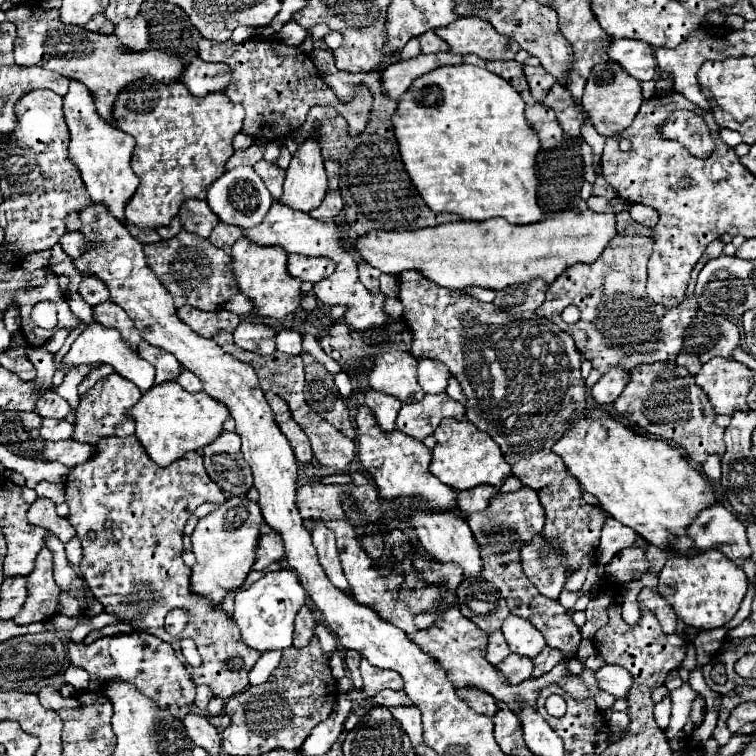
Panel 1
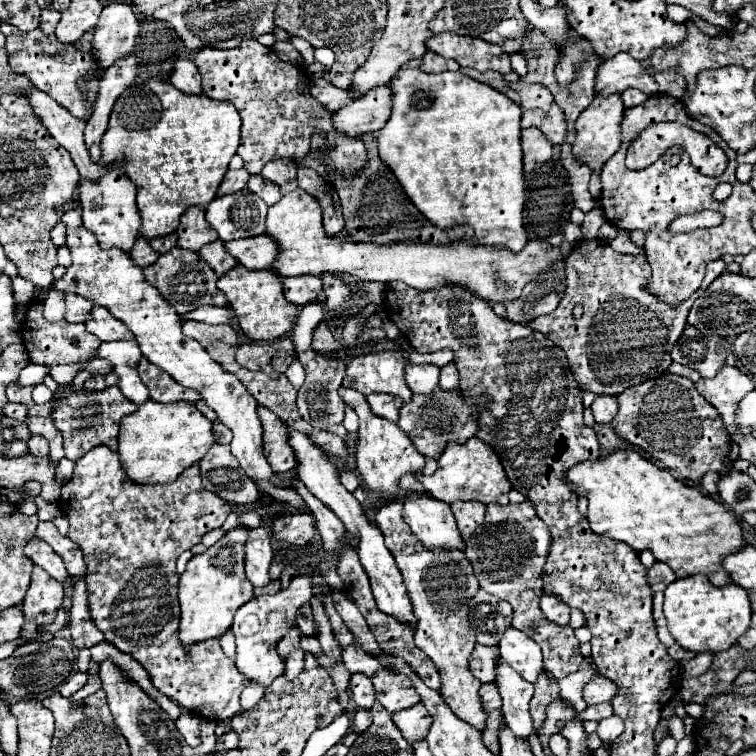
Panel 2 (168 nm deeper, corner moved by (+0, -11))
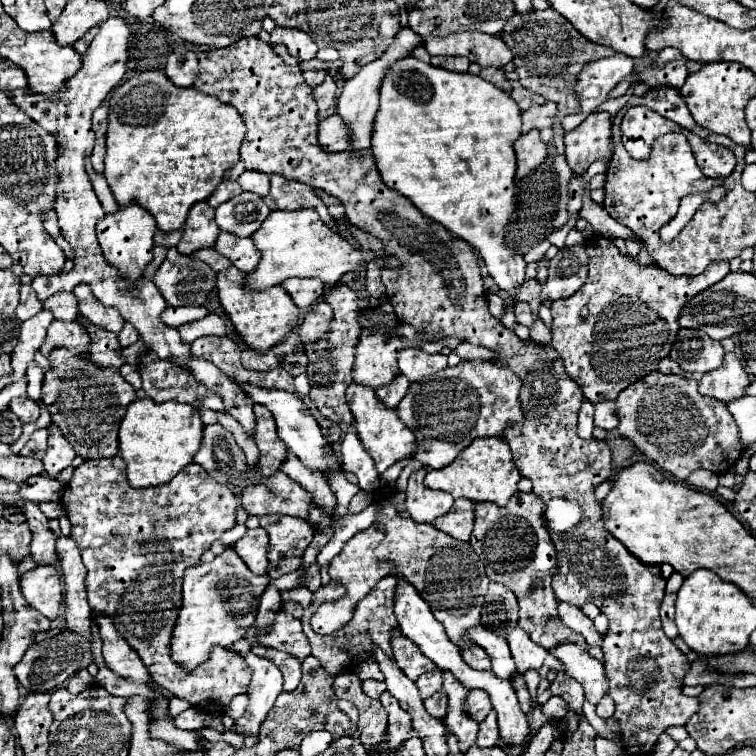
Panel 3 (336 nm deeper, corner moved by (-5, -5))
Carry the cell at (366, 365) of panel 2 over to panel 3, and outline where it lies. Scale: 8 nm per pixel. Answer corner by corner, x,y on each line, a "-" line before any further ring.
363,330
355,352
353,382
371,388
379,388
387,382
393,382
399,376
399,350
403,350
403,342
397,336

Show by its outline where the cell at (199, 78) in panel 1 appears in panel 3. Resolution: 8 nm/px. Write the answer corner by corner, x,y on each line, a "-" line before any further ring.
187,48
175,50
173,54
169,54
167,66
165,66
165,74
169,76
169,80
175,86
191,88
195,78
197,78
197,74
199,74
197,54
193,50
187,50

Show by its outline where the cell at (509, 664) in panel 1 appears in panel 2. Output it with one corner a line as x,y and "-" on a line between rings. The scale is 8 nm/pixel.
484,684
478,694
480,694
480,700
482,700
484,712
492,712
492,710
502,708
502,698
498,696
498,688
494,688
494,684

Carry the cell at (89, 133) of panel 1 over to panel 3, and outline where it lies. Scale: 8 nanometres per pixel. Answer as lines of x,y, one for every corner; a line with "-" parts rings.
137,202
119,206
115,214
105,214
105,218
97,222
97,238
105,260
115,268
119,268
119,272
129,282
135,282
143,274
147,262
151,262
153,258
153,234
155,234
155,218

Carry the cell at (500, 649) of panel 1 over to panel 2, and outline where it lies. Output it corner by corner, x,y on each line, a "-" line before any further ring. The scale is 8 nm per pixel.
476,644
470,656
470,672
482,682
488,684
494,680
494,660
498,660
498,648

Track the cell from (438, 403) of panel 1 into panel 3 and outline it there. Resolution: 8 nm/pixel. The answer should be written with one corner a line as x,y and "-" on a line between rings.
461,360
455,368
445,368
427,382
413,382
395,408
421,446
413,458
425,466
443,468
475,438
501,436
507,424
523,420
519,388
521,380
509,368
487,360

